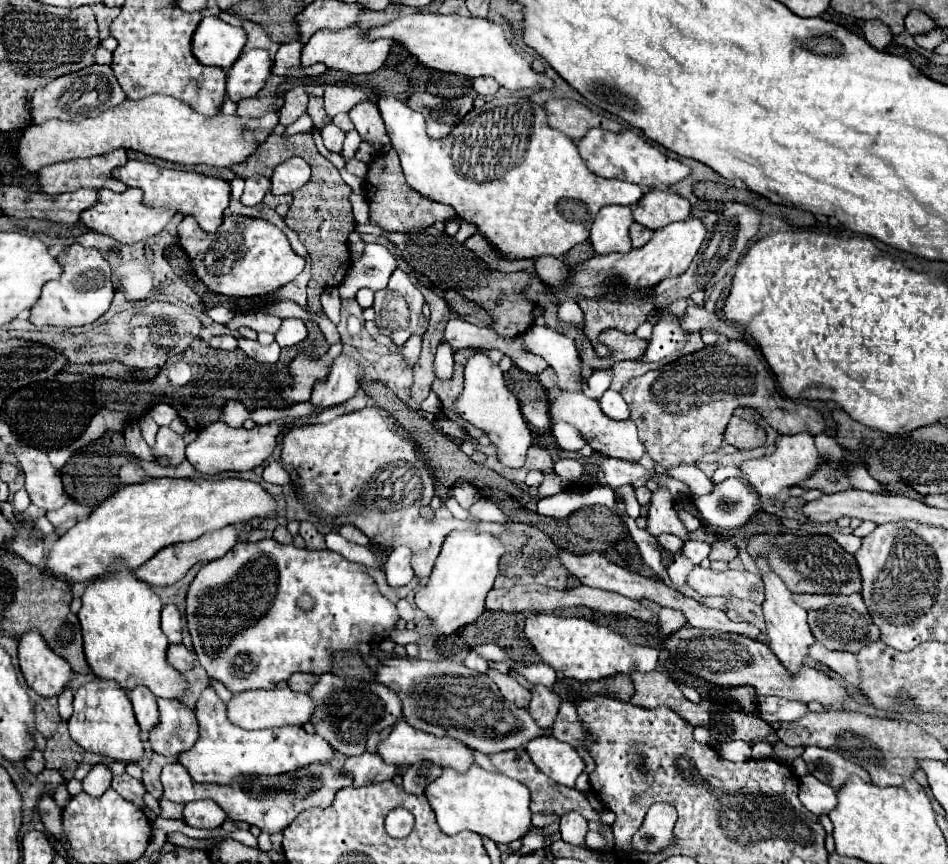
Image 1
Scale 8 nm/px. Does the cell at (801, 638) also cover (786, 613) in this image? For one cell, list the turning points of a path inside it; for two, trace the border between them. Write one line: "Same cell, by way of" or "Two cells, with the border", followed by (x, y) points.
Same cell, by way of (796, 636)

